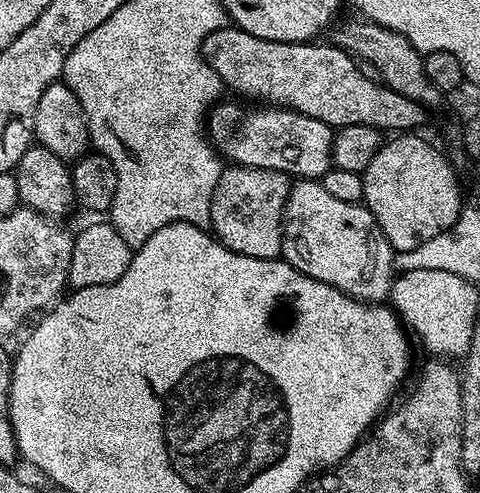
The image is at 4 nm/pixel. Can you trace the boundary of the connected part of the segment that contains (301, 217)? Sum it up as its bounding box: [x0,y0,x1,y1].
[283,178,394,304]

